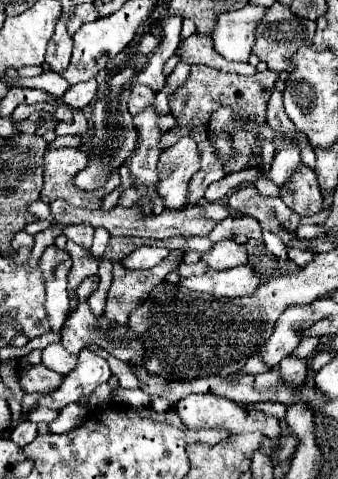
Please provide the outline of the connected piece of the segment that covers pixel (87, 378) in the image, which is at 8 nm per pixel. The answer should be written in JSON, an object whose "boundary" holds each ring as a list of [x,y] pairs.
{"boundary":[[[82,349],[74,371],[70,371],[70,375],[64,377],[64,383],[60,385],[60,389],[48,397],[42,397],[40,401],[44,401],[42,405],[46,405],[50,409],[60,411],[66,405],[78,401],[80,395],[94,393],[94,389],[98,385],[106,383],[110,379],[110,375],[112,373],[108,369],[108,363],[102,357],[94,355],[92,351]]]}

